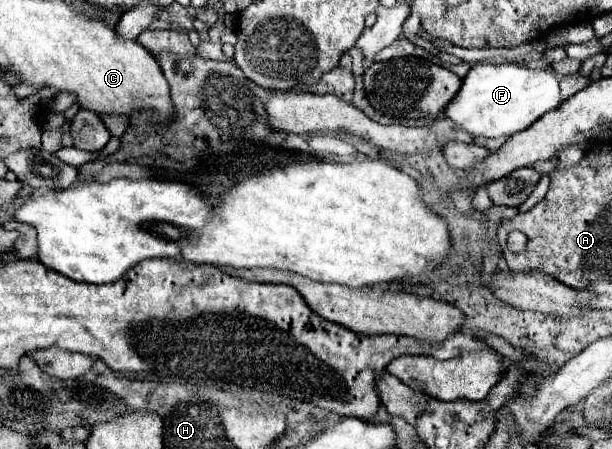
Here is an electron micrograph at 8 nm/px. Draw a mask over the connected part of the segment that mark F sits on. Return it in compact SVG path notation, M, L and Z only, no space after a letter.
M515 63L471 67L455 99L445 107L445 115L467 133L483 137L511 137L529 129L541 115L563 103L559 93L559 77L551 69L527 69Z

